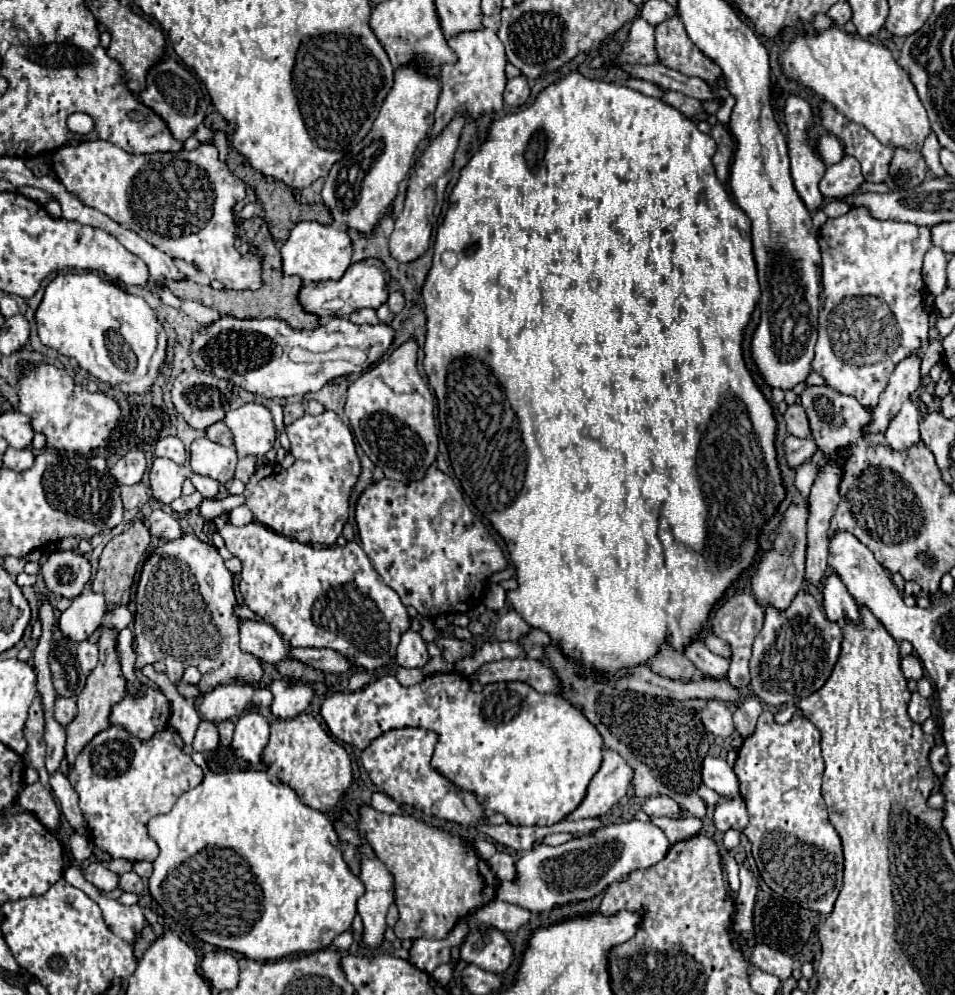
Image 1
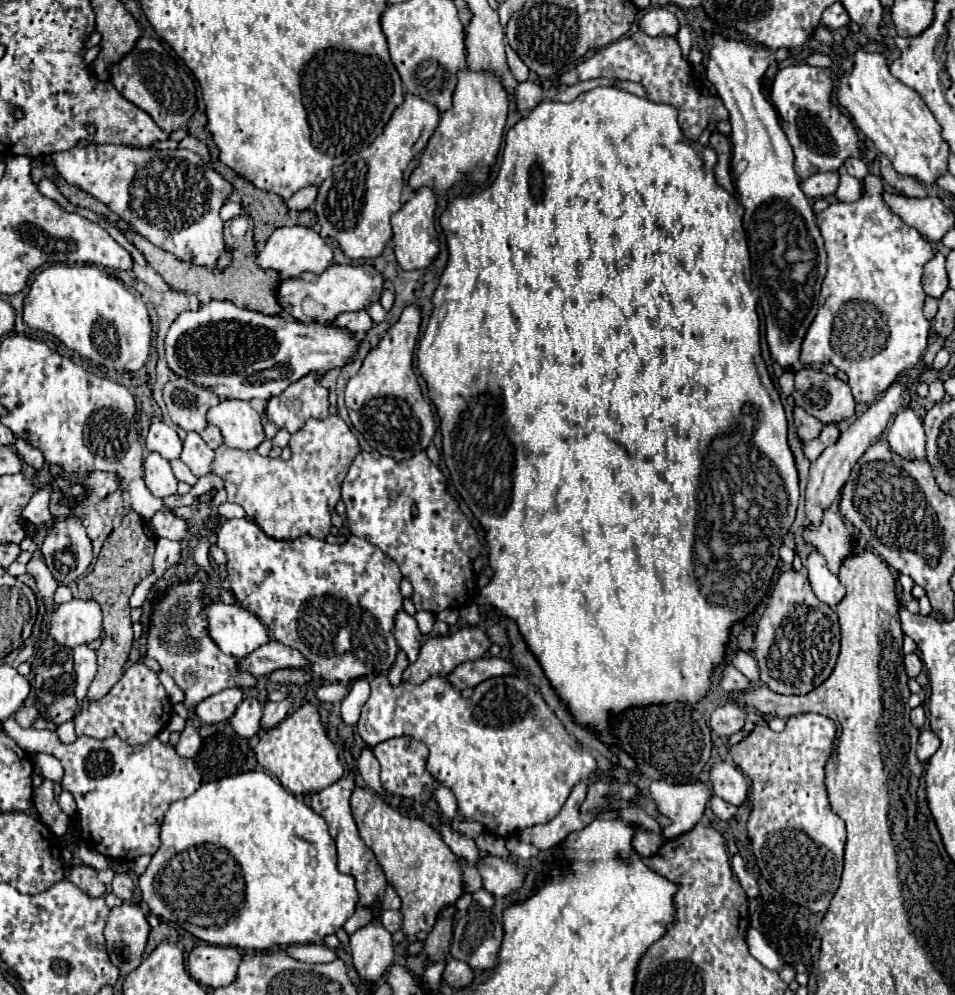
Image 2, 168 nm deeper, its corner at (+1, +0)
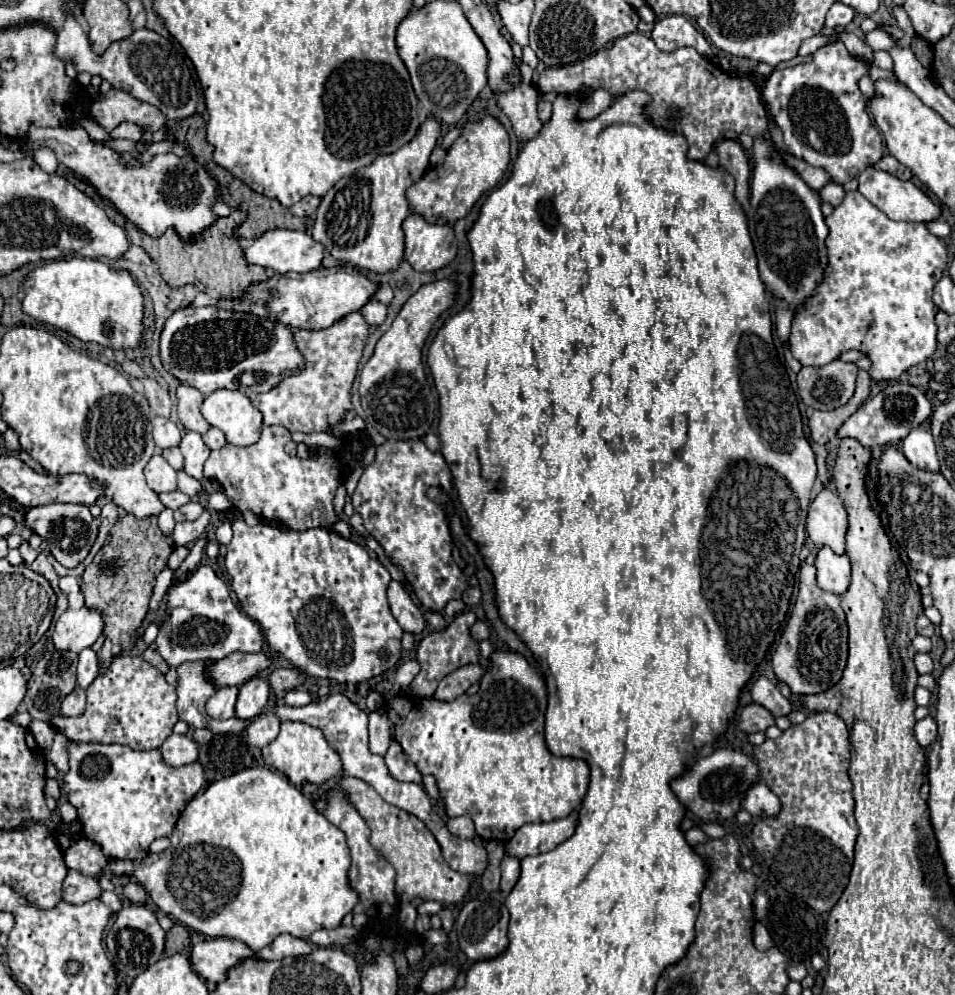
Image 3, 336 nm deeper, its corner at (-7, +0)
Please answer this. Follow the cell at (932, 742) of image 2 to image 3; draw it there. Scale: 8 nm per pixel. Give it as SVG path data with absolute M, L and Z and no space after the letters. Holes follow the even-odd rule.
M927 715L925 719L915 723L915 739L921 747L931 745L935 741L935 737L937 737L937 723L931 715Z

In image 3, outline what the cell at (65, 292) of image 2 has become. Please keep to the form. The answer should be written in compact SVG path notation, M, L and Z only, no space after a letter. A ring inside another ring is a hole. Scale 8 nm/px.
M89 257L49 261L29 271L23 291L23 313L41 323L65 329L81 341L95 341L111 349L135 349L141 343L143 295L133 277L123 269L113 269Z

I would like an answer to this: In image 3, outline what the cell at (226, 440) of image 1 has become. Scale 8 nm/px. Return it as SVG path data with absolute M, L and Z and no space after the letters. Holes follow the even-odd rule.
M211 427L205 435L203 435L203 441L209 449L221 449L227 441L225 441L225 435L217 429L217 427Z

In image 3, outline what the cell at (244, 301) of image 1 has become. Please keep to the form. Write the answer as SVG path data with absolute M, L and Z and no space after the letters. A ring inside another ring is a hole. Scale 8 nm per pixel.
M73 179L77 183L79 189L87 191L89 197L93 197L93 201L109 215L109 219L117 225L121 225L125 229L125 235L131 243L143 247L149 257L157 263L161 277L169 283L169 285L197 285L199 291L207 293L213 299L221 299L221 297L241 297L241 293L247 289L249 283L253 281L265 281L265 269L259 265L249 265L245 261L245 257L241 257L241 247L239 241L233 237L233 229L245 219L245 211L235 209L229 217L217 217L217 221L213 225L209 225L199 237L185 241L179 237L179 233L169 227L161 237L149 237L147 233L143 233L141 229L137 229L131 221L127 221L115 207L111 201L107 201L105 197L101 197L97 193L97 189L87 181L87 179ZM87 187L87 189L85 189Z

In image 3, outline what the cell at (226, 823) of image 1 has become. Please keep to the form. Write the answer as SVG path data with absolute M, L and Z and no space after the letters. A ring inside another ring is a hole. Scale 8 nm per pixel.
M251 767L251 769L243 769L231 777L219 779L215 783L211 783L199 797L191 799L185 807L185 811L181 813L175 831L171 835L171 845L161 851L161 853L149 853L145 859L141 861L119 861L119 863L109 863L105 873L107 875L133 875L151 895L151 899L155 901L155 905L171 915L175 921L193 927L195 931L201 931L203 935L209 937L231 937L231 939L239 939L241 943L245 943L249 949L253 949L255 953L259 949L263 949L265 945L269 945L277 935L281 933L289 933L293 937L301 937L307 939L313 931L317 929L335 929L341 925L343 917L347 913L351 913L351 909L357 905L357 893L353 893L353 889L349 889L349 881L347 881L347 871L349 871L349 847L345 841L345 833L335 827L333 823L329 823L321 813L317 813L313 809L313 801L307 799L293 783L289 783L289 779L279 773L273 771L269 767Z

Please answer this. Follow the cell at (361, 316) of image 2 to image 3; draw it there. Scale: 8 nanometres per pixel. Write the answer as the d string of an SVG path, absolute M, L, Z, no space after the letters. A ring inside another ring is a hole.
M359 311L349 313L347 317L339 319L327 329L321 331L307 331L307 329L297 329L293 333L293 341L299 349L299 353L305 359L305 367L299 373L285 375L277 387L273 387L267 393L259 393L251 397L251 403L255 409L261 411L263 415L263 425L283 425L289 431L303 431L303 433L315 433L315 431L327 431L333 423L343 421L345 413L351 411L351 387L357 375L357 363L363 355L363 347L367 341L369 325L365 323L363 315Z

